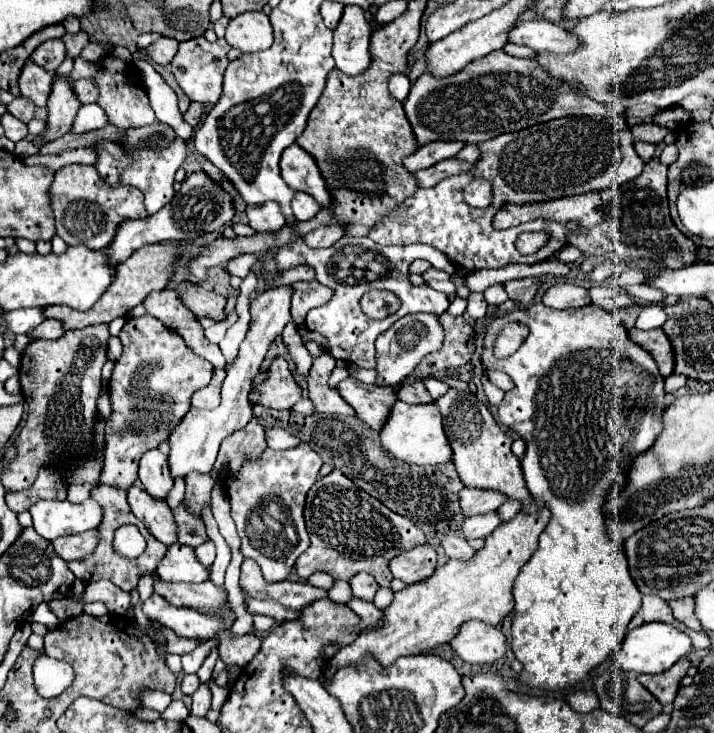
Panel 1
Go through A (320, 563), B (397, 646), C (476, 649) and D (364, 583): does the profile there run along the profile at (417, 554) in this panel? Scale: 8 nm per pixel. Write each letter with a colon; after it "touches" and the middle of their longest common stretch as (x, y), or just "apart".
A: touches (400, 554)
B: touches (423, 579)
C: apart
D: apart

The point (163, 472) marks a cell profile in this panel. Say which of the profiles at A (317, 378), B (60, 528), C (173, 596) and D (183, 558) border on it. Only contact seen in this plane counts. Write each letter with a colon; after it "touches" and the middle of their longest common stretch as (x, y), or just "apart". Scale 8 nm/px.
A: apart
B: apart
C: apart
D: apart

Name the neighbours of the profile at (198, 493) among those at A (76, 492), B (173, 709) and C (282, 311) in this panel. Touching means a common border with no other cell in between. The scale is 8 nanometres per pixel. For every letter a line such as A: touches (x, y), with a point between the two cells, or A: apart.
A: apart
B: apart
C: touches (198, 471)

